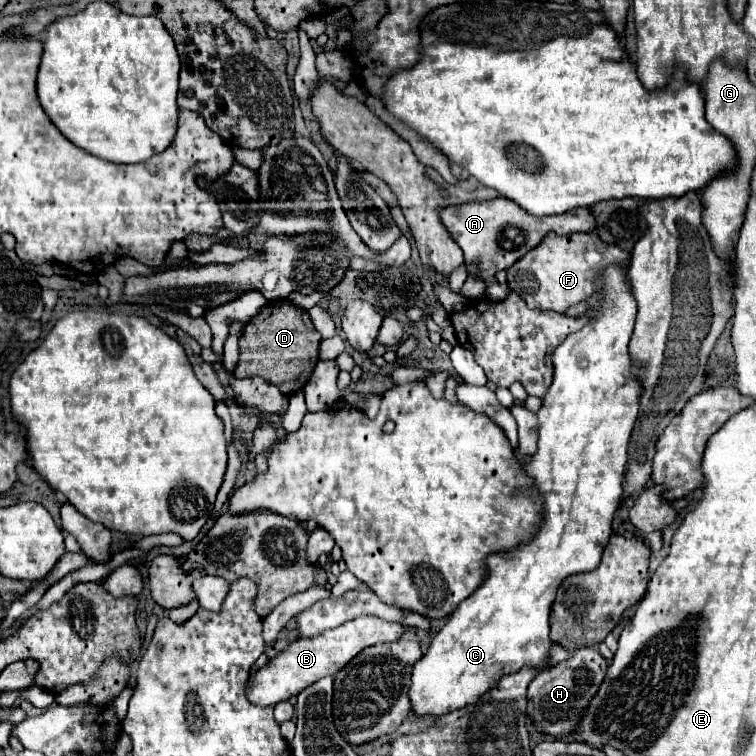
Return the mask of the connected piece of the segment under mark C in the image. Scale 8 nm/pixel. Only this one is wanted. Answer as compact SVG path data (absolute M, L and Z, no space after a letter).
M608 266L606 270L600 272L600 290L598 294L604 298L602 306L594 312L592 320L578 332L570 334L556 350L554 350L554 382L548 390L548 394L544 396L544 404L538 412L538 422L540 422L540 430L538 430L538 450L536 454L524 462L524 470L528 476L534 478L534 488L540 490L542 498L544 498L544 524L540 528L540 532L536 534L536 538L532 542L528 542L526 546L522 544L520 548L516 548L514 552L510 552L508 556L502 554L494 554L488 558L488 576L484 580L484 584L466 600L462 600L458 604L458 608L452 612L452 616L448 618L448 622L442 626L442 630L432 638L428 652L416 662L416 666L412 668L412 684L410 684L410 702L412 702L412 712L416 716L444 716L452 710L460 710L468 704L474 704L484 692L488 692L492 688L492 684L496 684L496 678L504 676L504 674L514 674L520 672L524 666L536 666L536 664L544 664L552 646L552 640L548 636L550 632L550 624L548 624L548 616L550 616L550 606L552 600L556 596L556 590L560 586L560 582L570 576L570 574L578 574L578 572L590 572L600 564L600 554L604 550L604 546L608 544L608 538L612 534L612 516L618 510L620 504L620 496L622 496L622 480L624 480L624 468L626 468L626 460L628 460L628 440L638 416L638 400L640 400L640 384L638 380L632 376L632 360L628 354L628 342L632 336L632 328L634 328L634 318L636 318L636 300L630 292L630 286L626 282L626 272L620 266Z

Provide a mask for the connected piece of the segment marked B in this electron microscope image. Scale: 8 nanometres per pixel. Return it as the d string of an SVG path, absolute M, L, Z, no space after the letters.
M360 616L318 636L296 638L294 642L290 642L288 648L284 648L272 660L258 668L258 672L248 680L246 698L256 706L276 706L282 700L290 700L290 696L298 696L304 688L308 688L316 680L328 674L336 674L364 648L376 646L380 642L394 642L402 634L404 626L402 624L398 626L398 622L386 622L376 616Z

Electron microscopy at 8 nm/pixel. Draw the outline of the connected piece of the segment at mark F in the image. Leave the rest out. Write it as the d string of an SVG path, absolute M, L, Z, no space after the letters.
M550 232L544 242L520 258L508 272L508 288L516 290L528 304L528 308L566 312L570 306L588 300L596 292L596 274L608 266L620 264L624 270L630 264L630 252L618 246L604 244L596 234L568 234L558 236Z

